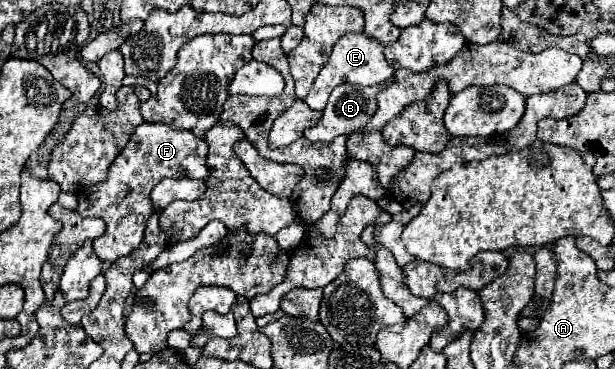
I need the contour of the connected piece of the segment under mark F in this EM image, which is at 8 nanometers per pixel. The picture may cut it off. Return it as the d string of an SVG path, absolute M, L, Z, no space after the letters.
M141 124L131 134L131 142L125 146L119 160L111 164L109 176L99 186L89 186L87 190L77 192L81 216L101 218L107 224L103 236L93 240L93 250L103 262L117 262L123 256L129 256L143 240L143 230L147 216L151 216L149 194L155 184L163 178L207 178L207 142L197 138L189 130L175 130L167 124Z

